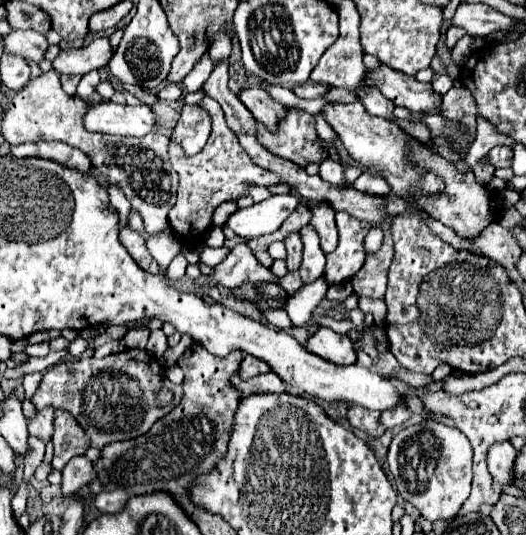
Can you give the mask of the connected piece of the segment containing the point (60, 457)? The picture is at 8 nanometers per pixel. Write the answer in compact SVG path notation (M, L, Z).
M61 409L55 411L53 427L55 427L53 467L61 471L69 459L73 459L75 455L83 455L89 449L89 437L79 427L79 423L67 411L61 411Z

